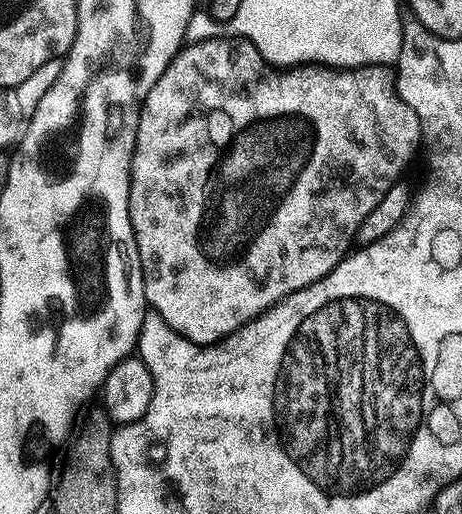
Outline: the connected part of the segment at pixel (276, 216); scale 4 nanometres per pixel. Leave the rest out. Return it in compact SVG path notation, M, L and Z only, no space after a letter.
M217 36L197 39L201 41L194 45L186 44L173 56L173 62L163 75L155 79L155 87L151 87L141 104L135 151L129 168L129 218L139 251L148 308L196 345L216 345L260 313L278 305L284 297L310 288L326 277L350 252L359 223L375 211L389 188L402 180L401 172L412 163L417 144L420 146L423 141L419 119L397 93L397 78L390 66L330 67L306 63L296 67L274 67L244 37Z

